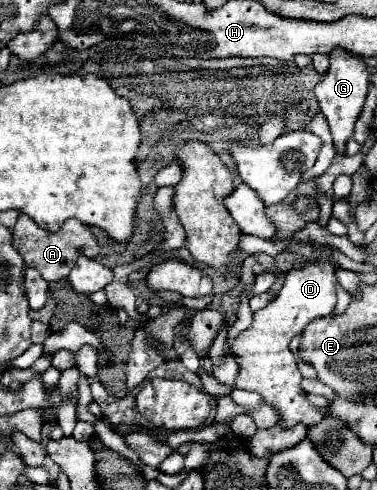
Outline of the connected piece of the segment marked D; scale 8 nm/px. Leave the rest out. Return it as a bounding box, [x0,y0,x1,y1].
[233,259,335,427]

